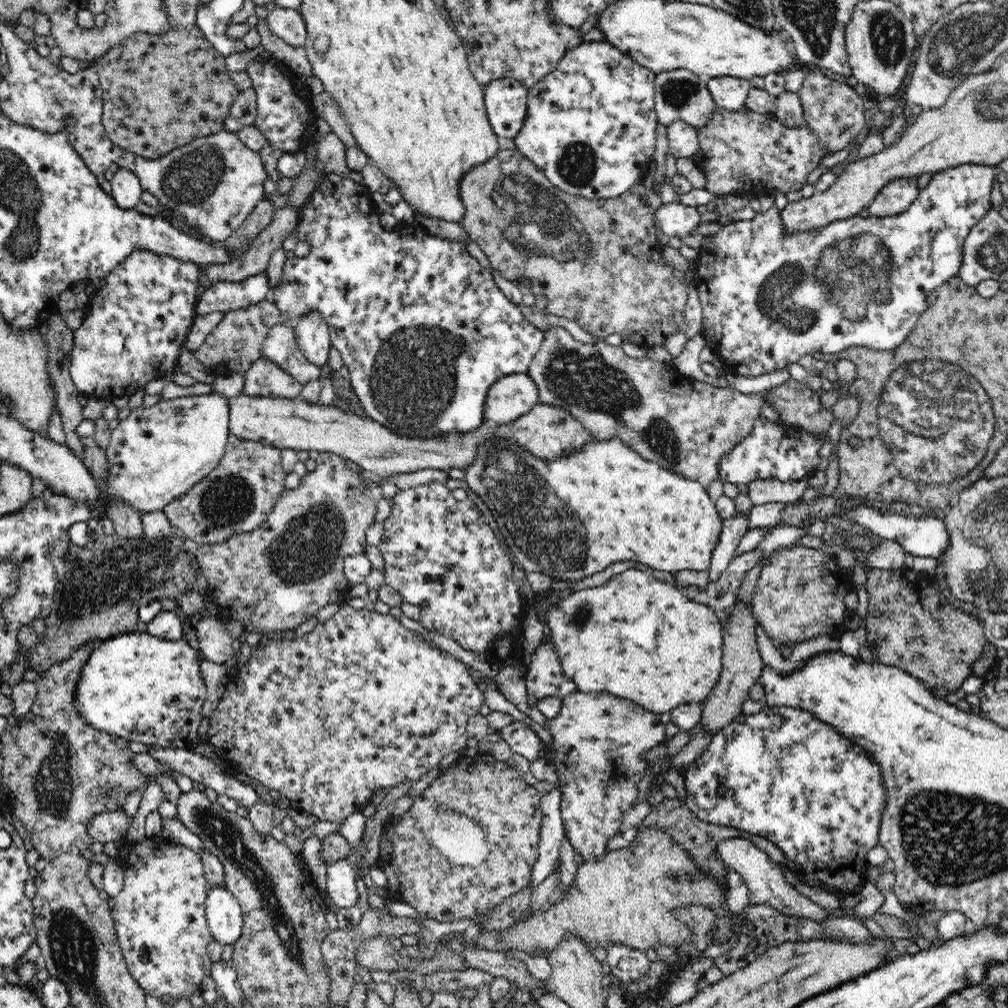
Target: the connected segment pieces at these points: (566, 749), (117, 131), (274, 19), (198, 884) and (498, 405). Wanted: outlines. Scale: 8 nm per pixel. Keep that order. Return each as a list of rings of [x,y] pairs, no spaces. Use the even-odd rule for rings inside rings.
[[[578,690],[564,697],[560,712],[548,720],[546,729],[552,735],[551,748],[554,749],[552,764],[556,766],[561,780],[554,786],[562,795],[561,815],[565,835],[572,844],[573,850],[583,856],[584,862],[602,858],[608,841],[616,834],[620,834],[624,812],[638,804],[638,790],[632,790],[632,783],[628,784],[628,781],[630,779],[638,786],[640,779],[649,771],[651,766],[644,758],[654,746],[666,743],[668,739],[665,728],[666,725],[660,721],[659,715],[630,700],[606,692],[584,693]]]
[[[194,25],[194,28],[172,28],[166,34],[144,34],[136,33],[130,38],[126,38],[124,42],[102,55],[98,60],[94,61],[91,69],[98,74],[100,85],[103,92],[103,115],[102,124],[105,131],[108,133],[109,140],[116,144],[124,152],[130,152],[142,156],[145,159],[157,159],[168,154],[172,150],[176,150],[189,144],[192,140],[199,137],[208,137],[211,134],[216,134],[224,128],[224,119],[228,115],[230,106],[234,104],[236,96],[240,94],[240,89],[236,86],[236,82],[230,78],[224,57],[220,52],[217,52],[213,45],[205,38],[205,35]]]
[[[272,6],[269,11],[266,20],[272,33],[294,48],[304,47],[307,31],[302,14],[293,8],[279,6]]]
[[[158,840],[158,854],[150,852],[150,854],[144,854],[144,858],[134,860],[132,864],[130,862],[125,863],[124,874],[124,886],[122,886],[120,894],[114,897],[114,906],[111,907],[111,915],[114,921],[117,943],[120,945],[121,953],[130,975],[145,993],[171,1005],[183,996],[190,998],[196,992],[201,992],[202,979],[204,976],[211,975],[212,963],[210,961],[210,954],[208,954],[208,944],[212,942],[212,933],[210,933],[207,918],[205,917],[205,900],[207,899],[208,888],[200,855],[186,846],[168,846],[168,844],[164,844],[164,840]]]
[[[514,373],[499,378],[488,390],[484,404],[484,418],[496,424],[508,424],[524,416],[538,404],[538,387],[524,373]]]

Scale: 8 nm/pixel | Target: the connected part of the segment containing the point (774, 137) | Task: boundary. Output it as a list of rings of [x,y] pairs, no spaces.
[[[716,106],[710,114],[710,122],[696,133],[699,152],[694,160],[706,175],[705,189],[720,195],[736,190],[748,194],[786,194],[790,190],[801,190],[808,184],[806,178],[816,170],[820,160],[832,155],[820,146],[816,135],[807,126],[790,128],[771,114],[760,114],[746,106],[736,111]]]

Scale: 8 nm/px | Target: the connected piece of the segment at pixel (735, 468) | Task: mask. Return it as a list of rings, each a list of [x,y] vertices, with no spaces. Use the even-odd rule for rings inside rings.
[[[760,415],[751,433],[722,458],[718,466],[718,480],[723,484],[730,482],[736,485],[748,485],[758,478],[775,478],[776,481],[790,483],[805,481],[806,476],[819,470],[820,448],[827,440],[810,435],[808,431],[796,426],[779,425]]]

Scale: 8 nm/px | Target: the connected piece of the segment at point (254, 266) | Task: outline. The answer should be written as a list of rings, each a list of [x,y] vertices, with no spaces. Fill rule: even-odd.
[[[284,205],[276,209],[270,224],[251,242],[249,249],[239,258],[228,264],[214,264],[204,268],[202,274],[216,282],[242,282],[246,278],[263,272],[268,266],[269,258],[275,250],[282,248],[282,241],[294,231],[300,207]]]

